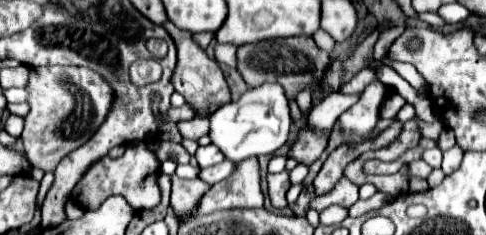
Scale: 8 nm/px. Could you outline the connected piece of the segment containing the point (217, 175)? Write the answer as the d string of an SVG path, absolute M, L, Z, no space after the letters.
M223 160L221 164L215 164L215 166L211 166L211 168L203 168L203 170L199 172L199 178L201 178L203 182L207 182L209 186L213 186L213 184L225 180L233 170L235 170L235 164L233 164L231 160Z

